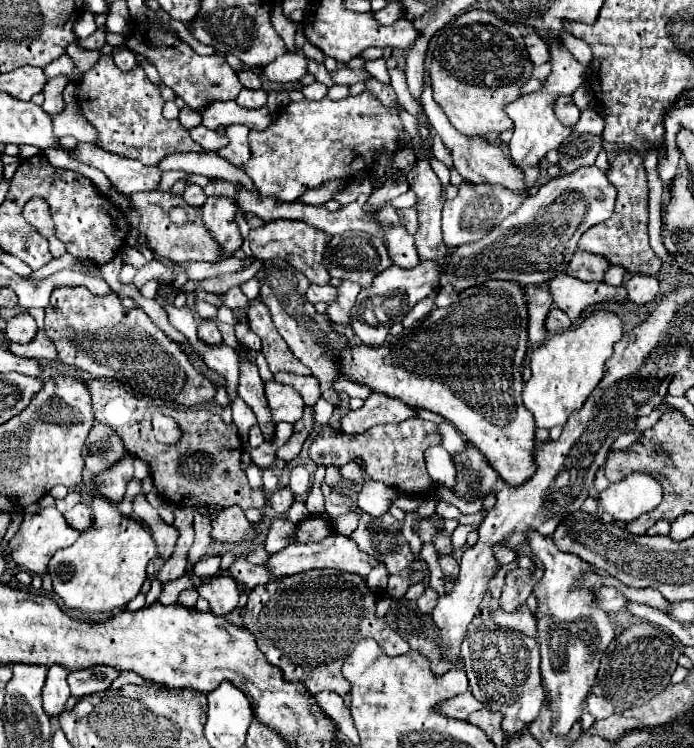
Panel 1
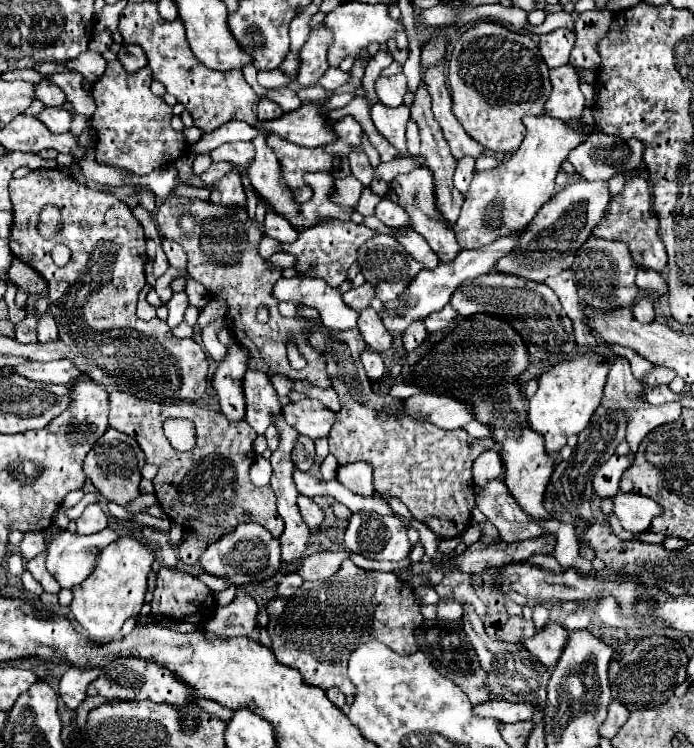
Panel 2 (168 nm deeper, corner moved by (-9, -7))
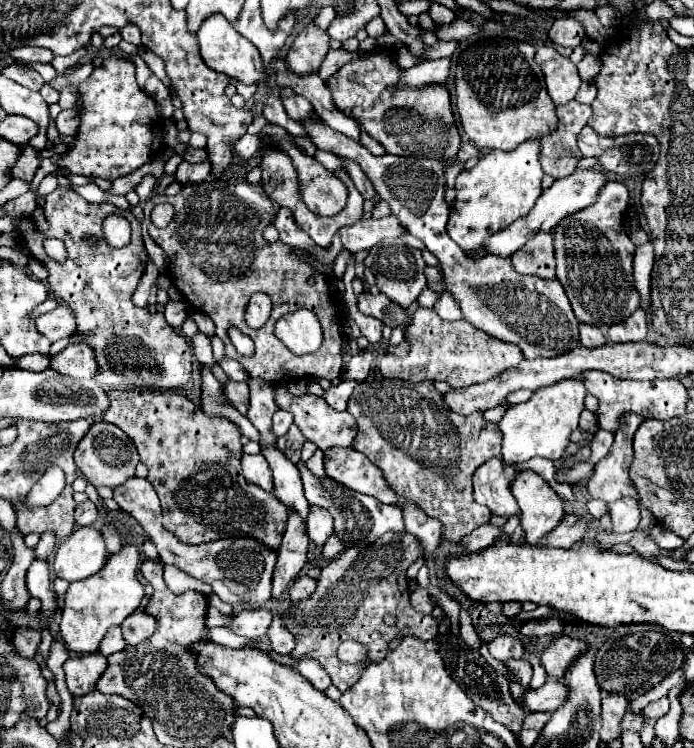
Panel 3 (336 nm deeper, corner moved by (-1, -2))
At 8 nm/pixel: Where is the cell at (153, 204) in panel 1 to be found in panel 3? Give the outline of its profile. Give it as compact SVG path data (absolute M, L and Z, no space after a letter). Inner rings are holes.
M231 173L223 179L189 185L189 191L183 189L177 197L157 195L155 199L149 199L147 205L155 205L153 201L169 201L177 207L177 215L173 217L171 225L165 229L149 227L149 235L153 233L153 241L167 253L169 277L181 291L183 299L213 319L215 335L223 339L227 357L239 361L239 365L249 375L263 377L273 383L279 381L283 375L315 375L329 381L339 377L343 339L343 321L339 315L335 315L339 299L337 295L333 295L331 285L327 285L327 277L323 273L317 273L307 263L291 257L289 245L269 245L263 239L263 231L279 211L279 205L271 205L259 183L249 185L243 173ZM309 277L315 277L313 285L309 285ZM257 291L263 291L271 297L273 311L269 321L261 329L251 329L247 327L243 313L249 297ZM297 309L313 311L323 327L321 347L303 357L293 355L273 335L277 319ZM229 327L237 327L253 339L253 357L241 357L235 351L235 345L227 335Z

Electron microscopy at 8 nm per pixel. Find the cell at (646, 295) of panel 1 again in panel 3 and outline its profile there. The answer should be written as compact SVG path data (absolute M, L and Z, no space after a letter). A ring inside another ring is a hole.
M639 307L625 321L609 327L609 341L627 343L627 341L643 341L647 335L647 313Z

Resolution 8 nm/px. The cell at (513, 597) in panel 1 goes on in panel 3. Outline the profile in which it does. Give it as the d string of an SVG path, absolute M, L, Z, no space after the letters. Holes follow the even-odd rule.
M507 633L497 635L493 641L489 641L489 651L501 663L507 661L509 657L523 657L525 653L521 639L515 635L507 635Z

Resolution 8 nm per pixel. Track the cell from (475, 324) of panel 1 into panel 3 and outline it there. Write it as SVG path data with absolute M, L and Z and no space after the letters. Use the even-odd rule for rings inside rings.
M517 471L509 489L521 509L525 541L535 545L557 525L557 521L561 521L561 515L565 515L565 503L535 471Z

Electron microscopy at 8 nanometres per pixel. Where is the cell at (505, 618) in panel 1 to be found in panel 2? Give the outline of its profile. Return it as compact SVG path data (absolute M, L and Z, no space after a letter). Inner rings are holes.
M549 624L541 634L535 634L533 638L523 640L525 648L547 668L557 664L557 658L561 656L561 650L565 648L565 642L569 638L569 632L563 630L557 624Z

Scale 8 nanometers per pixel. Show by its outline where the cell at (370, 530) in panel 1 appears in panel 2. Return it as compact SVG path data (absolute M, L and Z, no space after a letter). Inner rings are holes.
M355 512L351 514L351 524L345 530L343 544L349 552L361 554L373 560L403 560L409 556L411 542L407 540L407 528L395 516L379 516L377 512Z

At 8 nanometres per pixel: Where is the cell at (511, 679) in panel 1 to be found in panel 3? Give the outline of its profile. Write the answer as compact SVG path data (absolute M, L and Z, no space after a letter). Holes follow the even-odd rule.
M511 657L511 659L505 663L505 667L507 667L509 673L513 673L513 677L515 677L517 681L521 681L523 687L529 687L531 675L533 675L533 667L531 667L525 659L515 659L515 657Z

